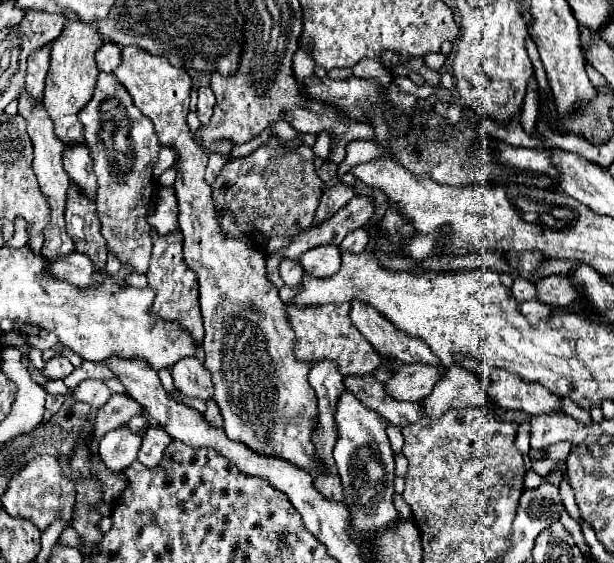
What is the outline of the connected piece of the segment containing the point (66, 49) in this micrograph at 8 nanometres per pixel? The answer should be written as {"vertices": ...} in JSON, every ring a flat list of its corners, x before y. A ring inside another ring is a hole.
{"vertices":[[68,21,64,25,62,35,52,43,50,73,46,77,46,87,44,87,44,107,50,119,54,121,56,137,70,147,84,143,78,111,92,99,98,79,94,53,100,49,100,45,104,45,102,35,96,31,96,27,82,21]]}

